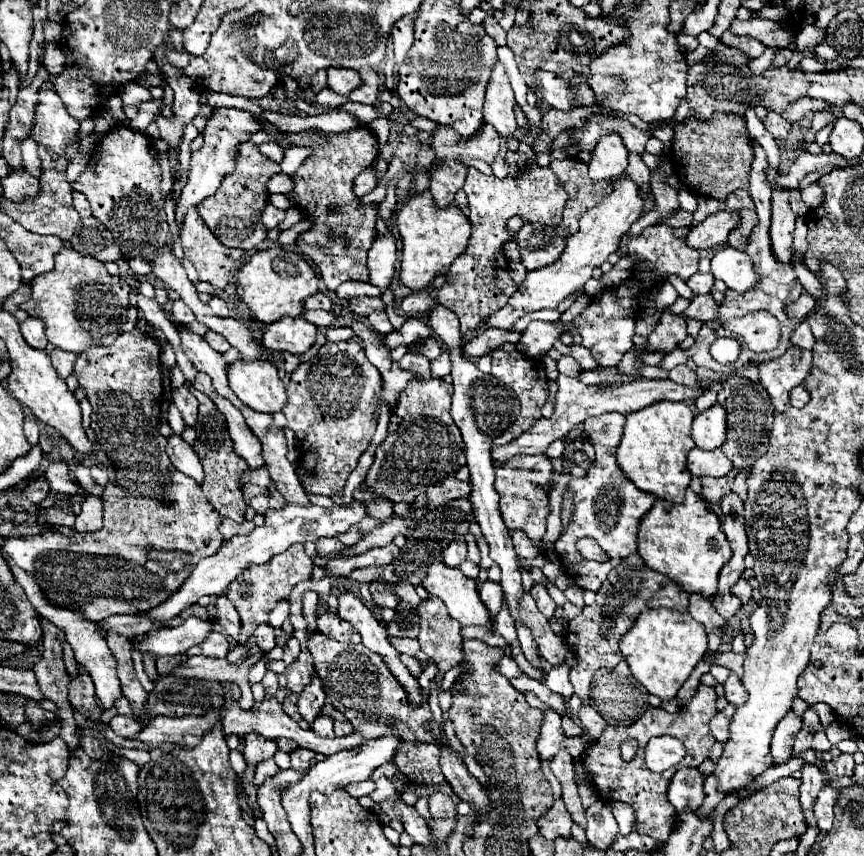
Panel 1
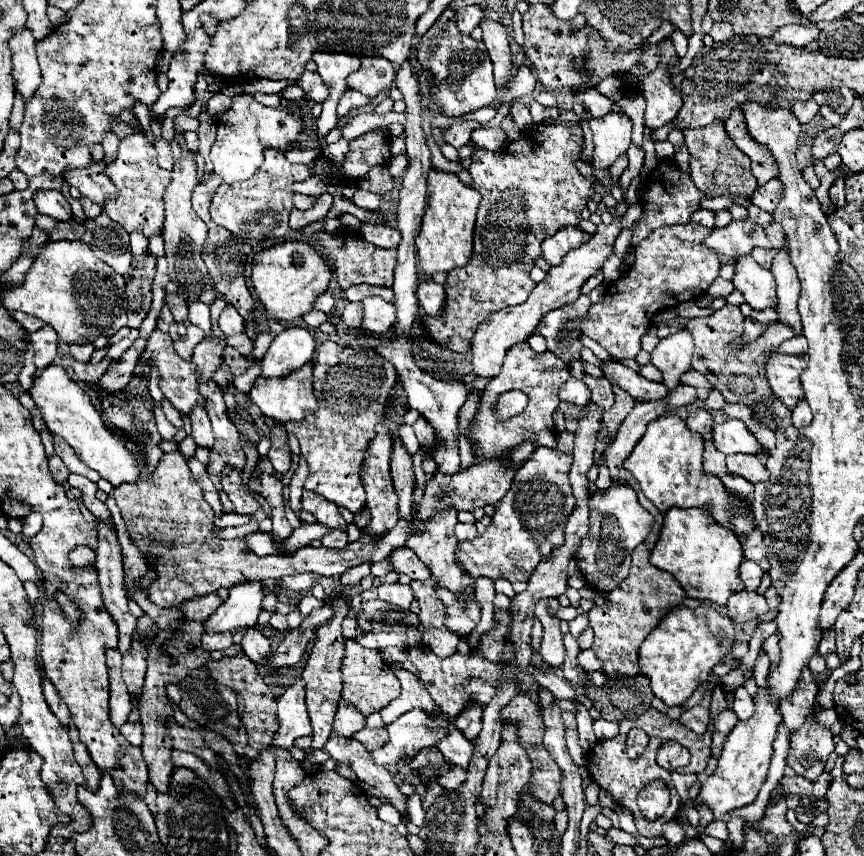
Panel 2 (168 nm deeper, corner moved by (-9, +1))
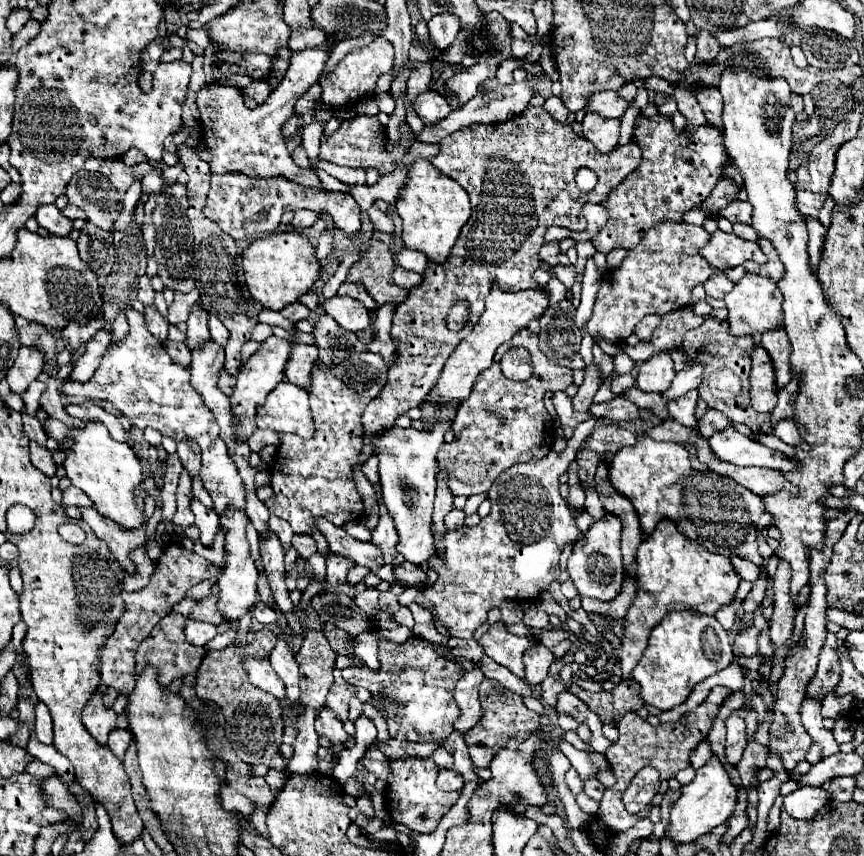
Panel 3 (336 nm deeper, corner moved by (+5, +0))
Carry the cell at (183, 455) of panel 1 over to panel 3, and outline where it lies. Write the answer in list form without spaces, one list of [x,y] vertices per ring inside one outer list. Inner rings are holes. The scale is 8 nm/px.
[[[191,497],[191,509],[195,513],[195,525],[201,529],[201,543],[205,547],[211,547],[219,527],[219,515],[213,509],[201,505],[201,501],[197,501],[195,497]]]

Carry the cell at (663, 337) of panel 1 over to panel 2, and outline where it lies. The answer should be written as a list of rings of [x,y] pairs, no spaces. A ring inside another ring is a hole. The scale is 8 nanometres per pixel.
[[[687,330],[677,332],[659,342],[659,346],[651,352],[651,364],[661,370],[663,384],[673,390],[681,384],[681,374],[691,370],[691,334]]]

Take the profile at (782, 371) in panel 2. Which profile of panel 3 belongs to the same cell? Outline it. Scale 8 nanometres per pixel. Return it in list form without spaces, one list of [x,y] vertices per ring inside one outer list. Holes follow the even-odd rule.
[[[759,345],[753,353],[751,369],[751,403],[759,413],[771,413],[777,405],[777,383],[775,369],[769,353]]]

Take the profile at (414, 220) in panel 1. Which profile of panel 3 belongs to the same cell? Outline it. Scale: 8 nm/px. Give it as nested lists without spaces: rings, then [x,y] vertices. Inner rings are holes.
[[[417,159],[407,173],[407,181],[399,191],[397,213],[403,219],[403,245],[427,255],[429,261],[441,263],[447,261],[451,247],[455,245],[461,227],[467,223],[471,205],[465,189],[455,181],[443,175],[427,159]]]

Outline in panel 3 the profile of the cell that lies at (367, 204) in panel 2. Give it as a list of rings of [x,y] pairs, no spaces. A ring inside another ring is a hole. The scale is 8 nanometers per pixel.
[[[233,173],[229,177],[211,177],[211,189],[205,201],[205,217],[215,221],[223,233],[231,235],[235,241],[257,239],[277,231],[281,223],[281,215],[285,211],[311,209],[311,211],[327,211],[331,213],[335,225],[345,233],[357,233],[361,229],[361,211],[355,199],[349,193],[333,193],[323,189],[309,189],[289,181],[287,177],[247,177],[243,173]]]

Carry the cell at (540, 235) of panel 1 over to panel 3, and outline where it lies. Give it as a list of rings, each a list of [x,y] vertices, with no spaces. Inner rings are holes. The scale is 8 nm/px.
[[[559,241],[543,243],[543,247],[539,249],[539,257],[541,257],[541,261],[545,261],[545,263],[551,265],[551,267],[557,265],[557,255],[559,255]]]

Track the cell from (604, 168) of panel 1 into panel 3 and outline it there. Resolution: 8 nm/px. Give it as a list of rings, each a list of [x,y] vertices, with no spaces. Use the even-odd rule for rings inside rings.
[[[589,113],[583,119],[583,137],[589,139],[599,153],[609,153],[619,139],[619,119],[603,119]]]

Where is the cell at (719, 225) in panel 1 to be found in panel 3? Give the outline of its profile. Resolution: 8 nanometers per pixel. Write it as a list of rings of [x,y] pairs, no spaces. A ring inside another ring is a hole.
[[[715,231],[707,241],[707,245],[701,249],[701,255],[705,255],[709,265],[713,265],[719,271],[737,267],[747,259],[755,263],[767,261],[767,257],[763,255],[763,251],[755,241],[745,241],[735,233],[725,233],[725,231]]]

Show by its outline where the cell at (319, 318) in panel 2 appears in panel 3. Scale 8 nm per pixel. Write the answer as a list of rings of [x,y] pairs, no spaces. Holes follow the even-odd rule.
[[[295,301],[295,303],[287,305],[287,307],[281,311],[281,315],[283,315],[285,319],[293,321],[293,323],[299,323],[301,319],[307,319],[307,317],[309,317],[309,309],[307,309],[305,305],[301,305],[299,301]]]

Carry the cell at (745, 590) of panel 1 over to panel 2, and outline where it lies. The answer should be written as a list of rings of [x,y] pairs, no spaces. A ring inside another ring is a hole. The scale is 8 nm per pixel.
[[[745,560],[745,562],[741,564],[741,578],[745,580],[747,590],[757,590],[757,586],[761,584],[763,574],[765,574],[765,570],[763,570],[757,562]]]

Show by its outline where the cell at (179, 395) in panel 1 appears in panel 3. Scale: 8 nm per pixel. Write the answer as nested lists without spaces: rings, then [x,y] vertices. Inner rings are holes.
[[[179,441],[177,443],[177,455],[183,463],[183,467],[195,477],[201,469],[201,449],[197,449],[197,443],[193,441]]]

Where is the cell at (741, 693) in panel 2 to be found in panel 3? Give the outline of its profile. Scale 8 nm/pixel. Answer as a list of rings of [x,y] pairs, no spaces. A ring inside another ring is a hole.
[[[733,711],[725,721],[725,725],[727,725],[725,757],[731,765],[737,765],[747,745],[747,727],[745,727],[745,721],[739,717],[739,711]]]

